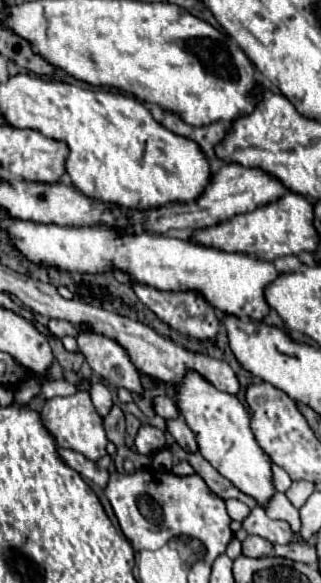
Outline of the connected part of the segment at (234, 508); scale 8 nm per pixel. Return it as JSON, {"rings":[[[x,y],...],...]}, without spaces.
{"rings":[[[227,500],[227,512],[233,520],[241,522],[249,514],[249,508],[241,500]]]}

